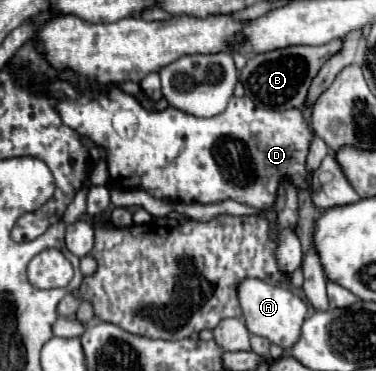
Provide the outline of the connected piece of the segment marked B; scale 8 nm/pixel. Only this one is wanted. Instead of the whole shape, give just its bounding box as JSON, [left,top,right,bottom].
[241,39,343,111]

